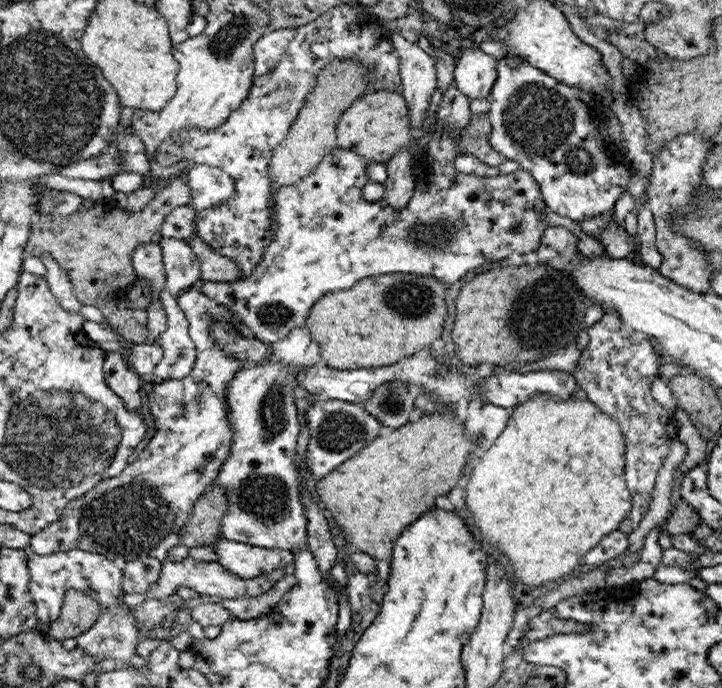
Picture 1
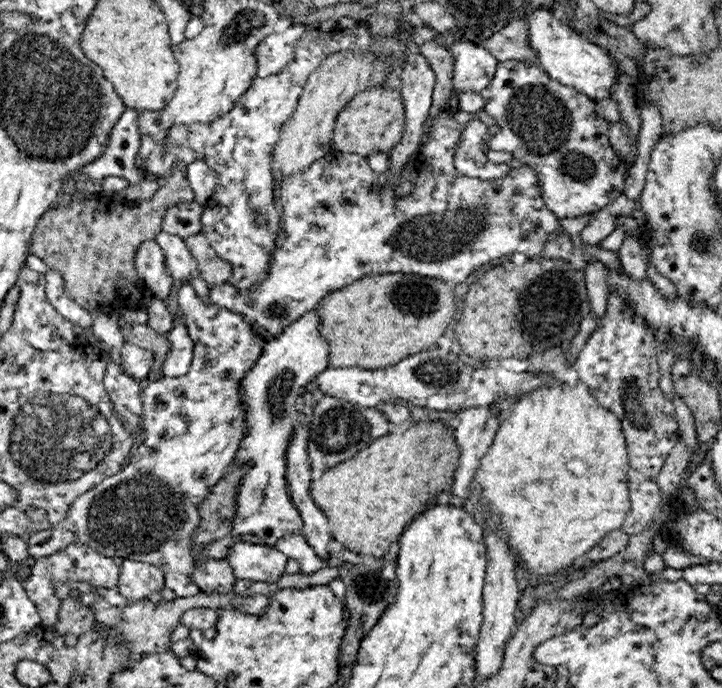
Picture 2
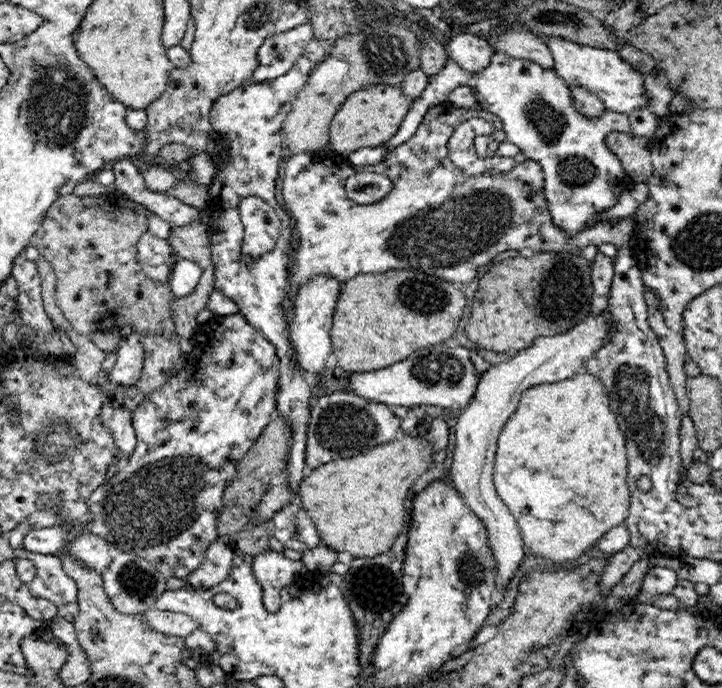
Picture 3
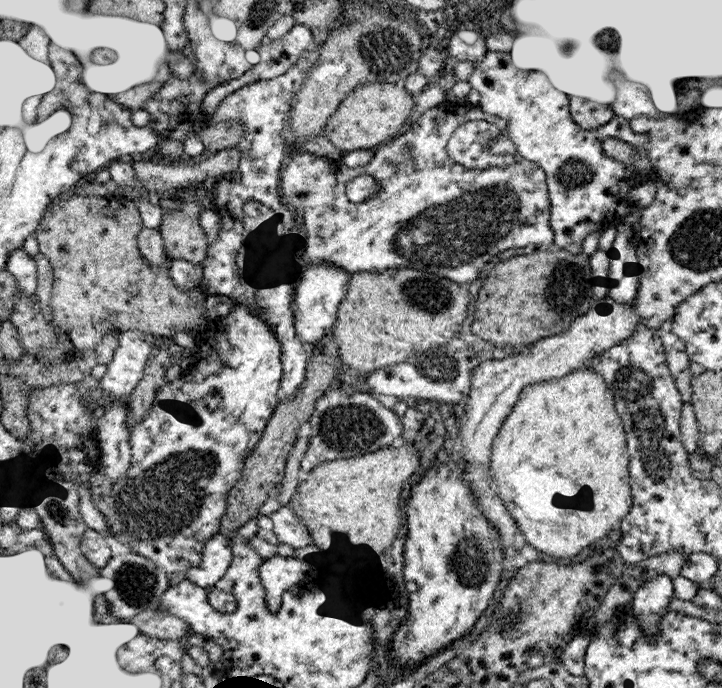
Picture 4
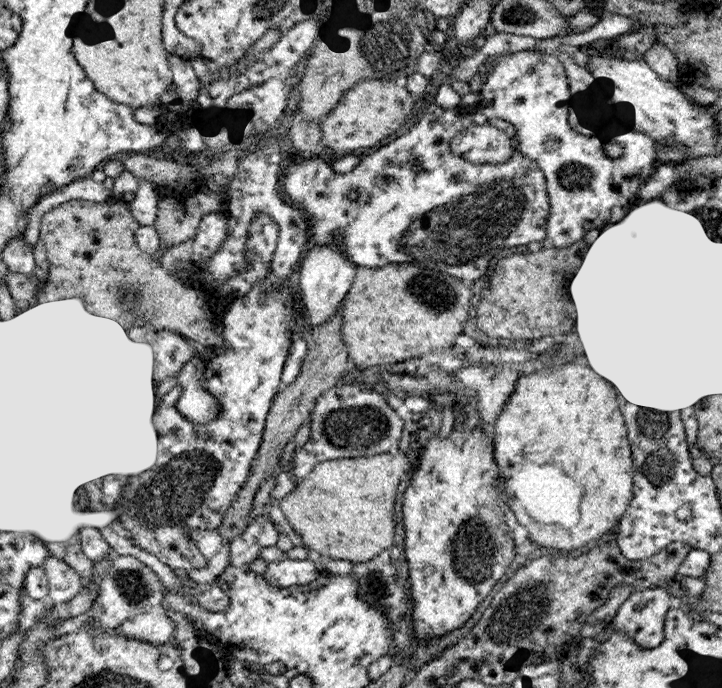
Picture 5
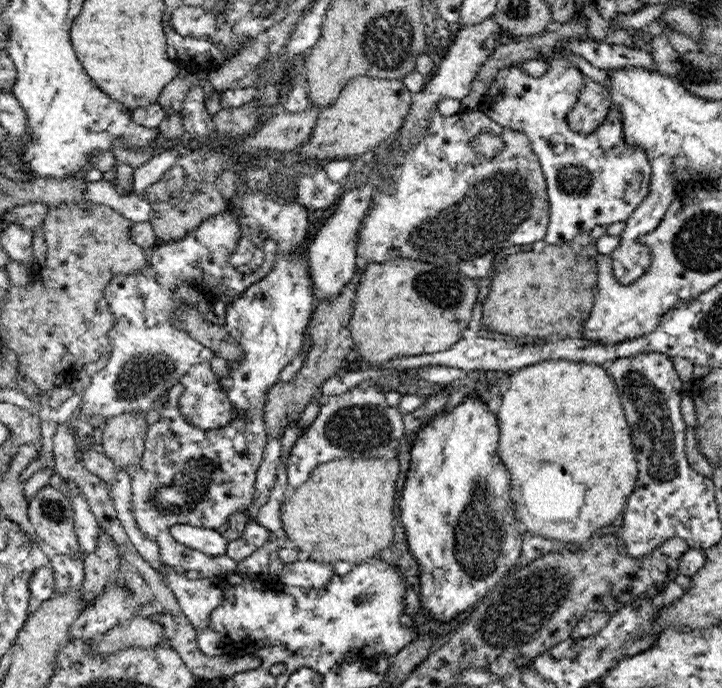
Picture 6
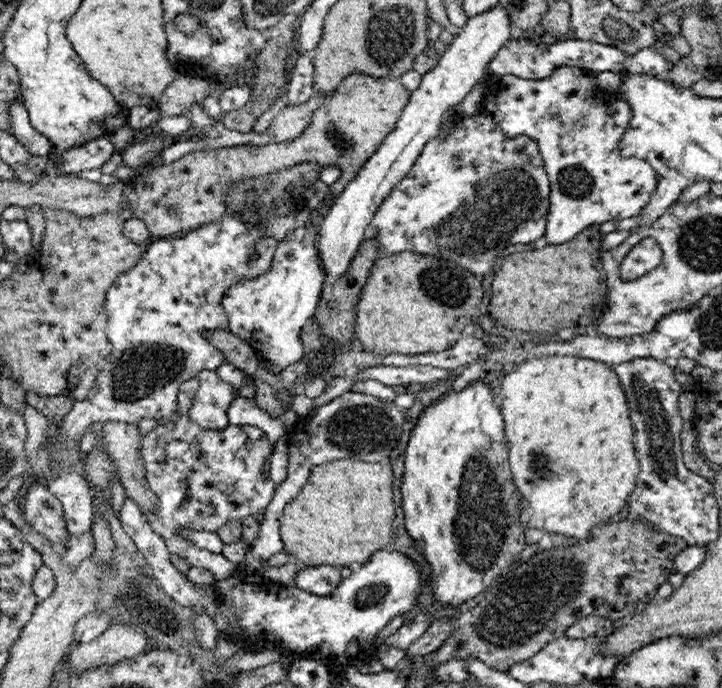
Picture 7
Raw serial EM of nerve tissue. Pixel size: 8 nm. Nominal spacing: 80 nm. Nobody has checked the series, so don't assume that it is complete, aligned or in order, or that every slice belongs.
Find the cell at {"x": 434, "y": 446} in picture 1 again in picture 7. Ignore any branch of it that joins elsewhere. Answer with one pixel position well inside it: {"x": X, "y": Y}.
{"x": 346, "y": 513}

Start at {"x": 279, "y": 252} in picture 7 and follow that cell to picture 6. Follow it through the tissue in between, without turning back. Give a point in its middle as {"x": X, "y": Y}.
{"x": 191, "y": 476}

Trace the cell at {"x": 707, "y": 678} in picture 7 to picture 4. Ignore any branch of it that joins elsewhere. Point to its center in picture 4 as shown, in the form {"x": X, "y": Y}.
{"x": 622, "y": 663}

